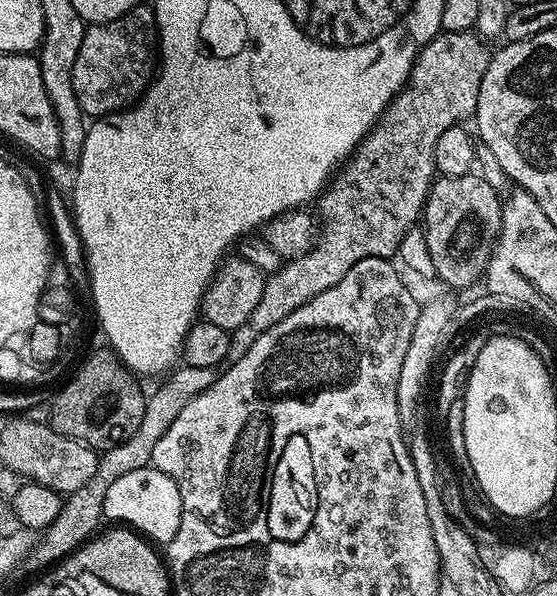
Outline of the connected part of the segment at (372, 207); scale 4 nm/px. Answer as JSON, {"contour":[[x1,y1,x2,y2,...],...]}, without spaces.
{"contour":[[439,31,438,34,418,52,418,57,414,61,414,69,410,72,410,78,406,80,405,87,395,95,392,103,385,109,381,117,379,117,378,122,374,124,369,135,358,144,357,149,350,154,350,160,343,164,342,168,334,174,330,184,326,186,324,190,325,196,321,198,321,201,323,200,322,205,326,208,326,225,324,221,314,246,304,255,287,260,278,270,267,276,264,295,260,297,260,303,256,305,256,311,252,311,252,315,239,329,235,329,230,333,229,360,231,362,239,361,248,351,248,347,252,347,252,343,256,343,256,339,261,333,268,331,276,323,280,323,280,319,292,315,292,311,296,311,296,307,304,307,304,303,316,299,316,295,320,295,320,291,328,291,328,287,336,287,336,283,340,283,340,279,344,279,344,275,348,275,348,271,352,271,352,267,356,267,356,263,360,263,360,259,368,259,369,257,384,257,390,259,397,254,398,249,402,245,404,235,409,229,415,228,415,226,419,224,426,207,426,196,430,194,430,186,433,185,436,180,436,170,434,167,436,139,440,139,440,134,448,131,448,127,469,122,474,116,476,103,480,95,480,83,484,79,486,65,491,59,491,54,489,52,486,53,486,45,487,42,474,31,468,33,447,33,445,31]]}

